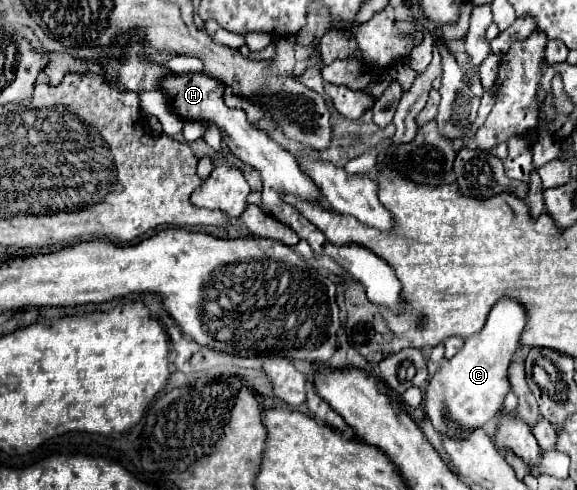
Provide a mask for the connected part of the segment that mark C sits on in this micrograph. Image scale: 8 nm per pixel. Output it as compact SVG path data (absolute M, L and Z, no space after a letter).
M502 299L490 311L484 329L464 339L462 349L452 359L440 363L436 373L430 377L424 393L426 417L432 421L438 433L446 435L450 431L446 419L456 423L458 435L464 435L482 427L486 421L490 421L502 411L504 397L510 391L506 371L520 347L518 339L524 325L526 325L524 307L512 299Z

